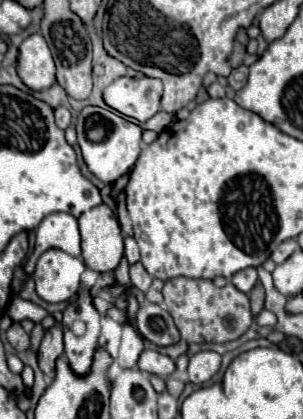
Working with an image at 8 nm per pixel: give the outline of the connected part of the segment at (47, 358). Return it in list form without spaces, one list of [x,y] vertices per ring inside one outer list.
[[[53,325],[51,329],[45,331],[45,337],[43,337],[39,353],[37,353],[39,369],[43,371],[45,379],[55,377],[55,361],[61,355],[63,355],[63,329],[61,329],[61,325]]]

